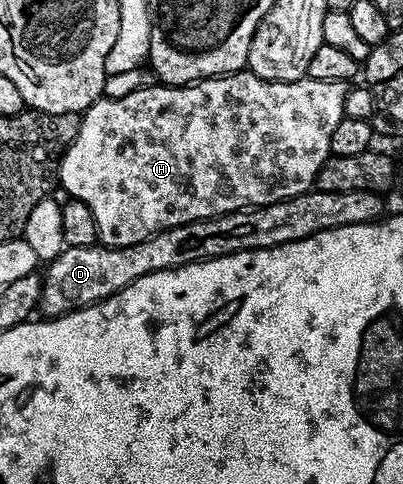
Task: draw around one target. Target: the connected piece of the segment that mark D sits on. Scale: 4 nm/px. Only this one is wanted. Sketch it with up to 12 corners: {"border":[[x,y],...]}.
{"border":[[312,190],[133,246],[64,247],[38,311],[63,316],[150,272],[384,215],[380,193]]}

